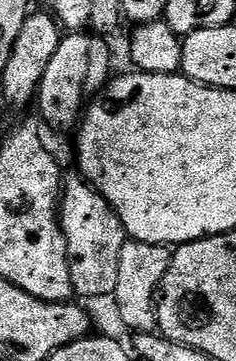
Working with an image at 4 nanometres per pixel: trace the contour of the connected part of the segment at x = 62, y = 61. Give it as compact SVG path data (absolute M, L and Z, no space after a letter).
M71 32L60 37L57 52L53 52L53 60L49 60L49 68L45 68L45 76L39 81L37 114L44 123L62 132L78 127L89 103L112 77L111 50L107 41L106 37L94 32Z

